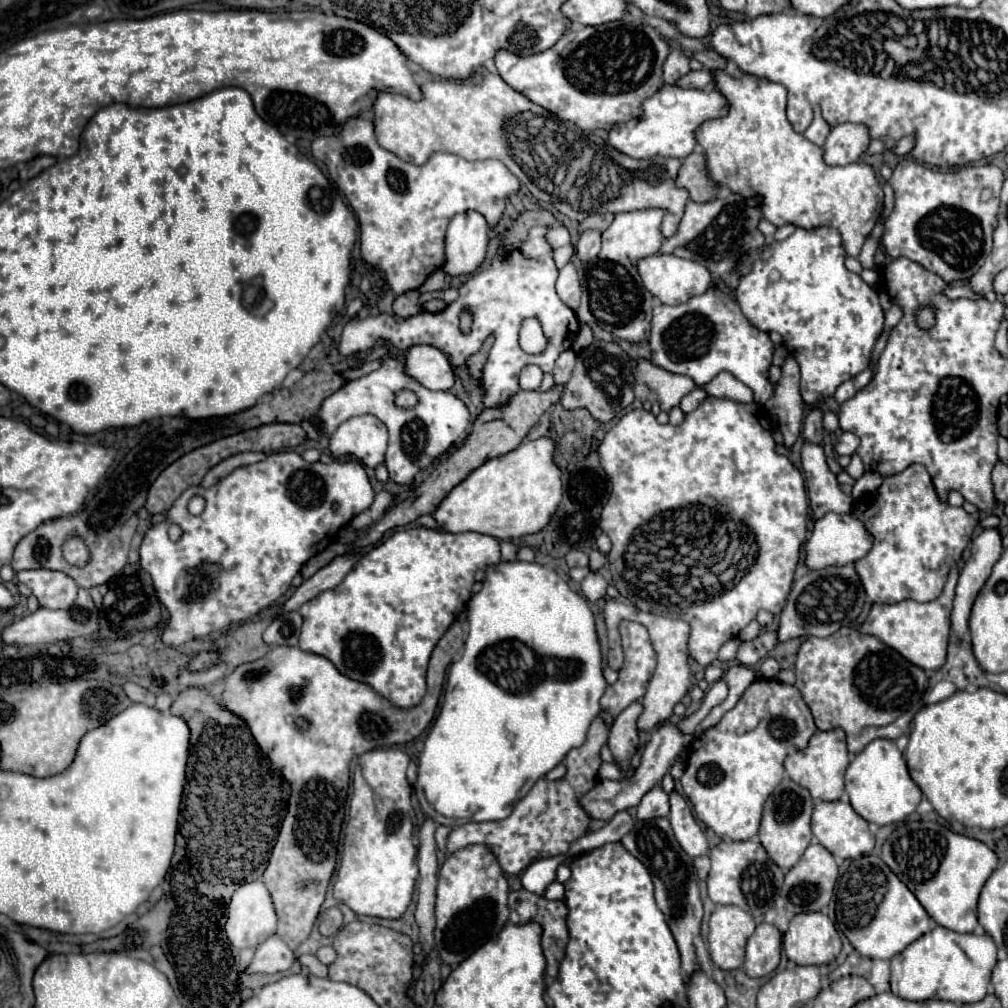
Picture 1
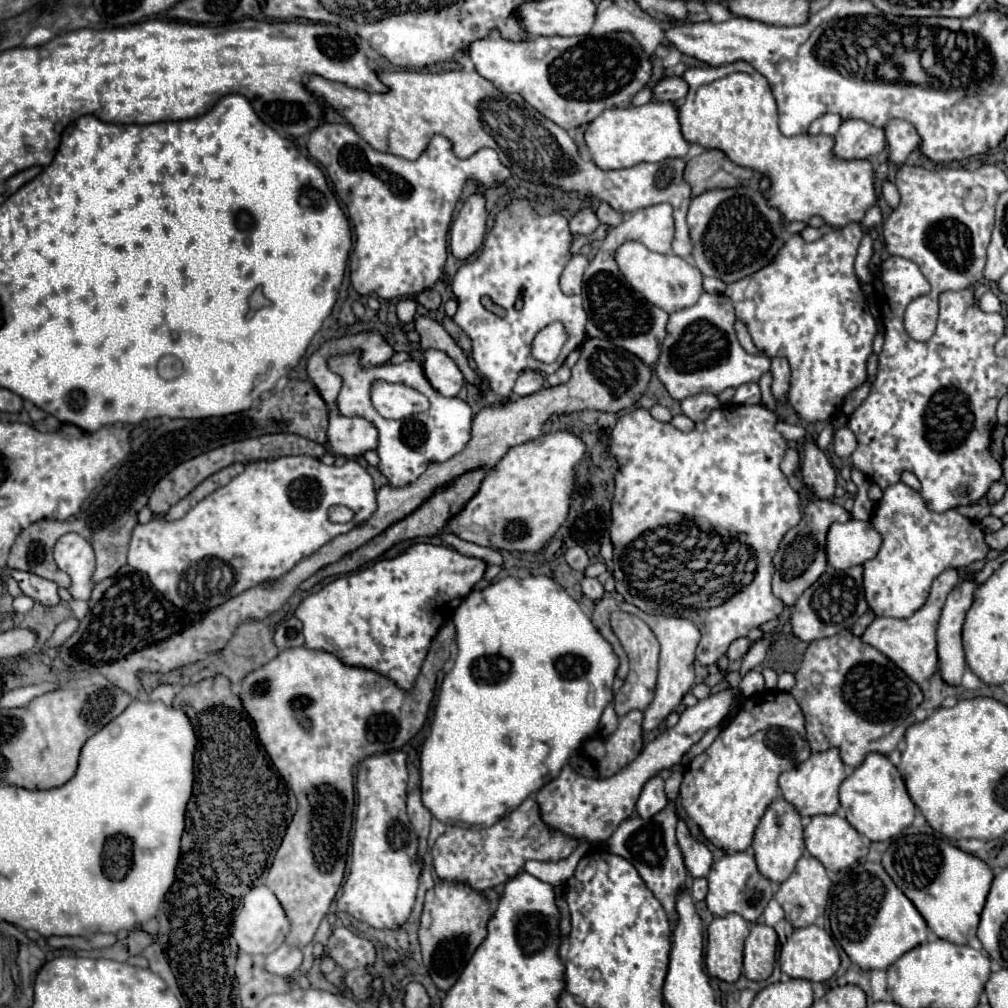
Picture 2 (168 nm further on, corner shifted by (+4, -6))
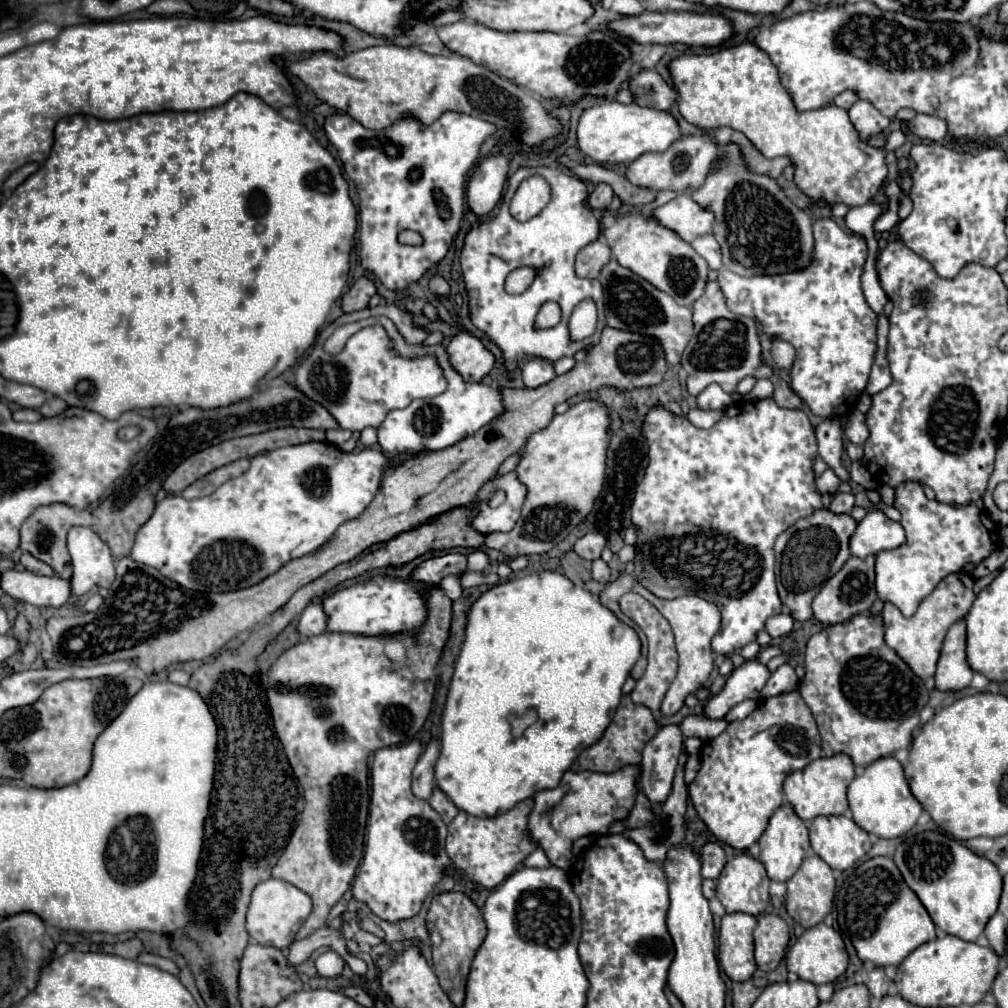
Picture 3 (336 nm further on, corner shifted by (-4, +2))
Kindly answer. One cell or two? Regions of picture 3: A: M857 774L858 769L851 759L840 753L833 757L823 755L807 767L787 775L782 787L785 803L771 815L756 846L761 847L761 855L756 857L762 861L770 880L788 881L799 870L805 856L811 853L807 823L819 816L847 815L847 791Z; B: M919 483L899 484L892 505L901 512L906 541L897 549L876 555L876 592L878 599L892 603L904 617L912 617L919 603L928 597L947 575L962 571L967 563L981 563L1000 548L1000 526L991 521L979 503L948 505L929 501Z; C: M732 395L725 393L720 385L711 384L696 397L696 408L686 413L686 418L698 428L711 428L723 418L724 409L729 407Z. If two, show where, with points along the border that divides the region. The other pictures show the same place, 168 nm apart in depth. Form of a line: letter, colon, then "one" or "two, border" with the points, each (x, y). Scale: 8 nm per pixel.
A: two, border (785, 803), (795, 813), (806, 823)
B: one
C: two, border (696, 407), (710, 409), (723, 410)

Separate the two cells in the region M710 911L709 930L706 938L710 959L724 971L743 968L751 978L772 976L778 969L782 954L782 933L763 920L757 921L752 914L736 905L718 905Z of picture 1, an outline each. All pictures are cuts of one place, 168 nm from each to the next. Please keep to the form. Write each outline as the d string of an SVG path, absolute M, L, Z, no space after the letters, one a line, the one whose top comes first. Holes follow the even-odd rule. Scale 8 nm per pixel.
M718 905L713 909L706 938L710 959L724 971L742 968L746 943L755 932L757 919L736 905Z
M759 920L746 943L743 971L751 978L770 977L778 969L781 954L781 931L775 925Z

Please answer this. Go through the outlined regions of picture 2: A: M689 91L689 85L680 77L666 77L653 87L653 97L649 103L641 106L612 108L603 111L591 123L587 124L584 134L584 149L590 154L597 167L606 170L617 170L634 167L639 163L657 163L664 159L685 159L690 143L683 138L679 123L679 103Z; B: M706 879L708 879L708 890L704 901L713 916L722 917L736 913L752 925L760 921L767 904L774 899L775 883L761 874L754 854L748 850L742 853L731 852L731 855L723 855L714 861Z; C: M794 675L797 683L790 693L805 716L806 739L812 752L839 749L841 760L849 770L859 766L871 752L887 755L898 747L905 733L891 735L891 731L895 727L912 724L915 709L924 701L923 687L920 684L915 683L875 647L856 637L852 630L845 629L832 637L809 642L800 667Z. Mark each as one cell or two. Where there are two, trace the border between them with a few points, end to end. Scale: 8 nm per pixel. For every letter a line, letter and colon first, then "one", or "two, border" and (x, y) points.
A: two, border (652, 100), (670, 100), (678, 103)
B: one
C: one

